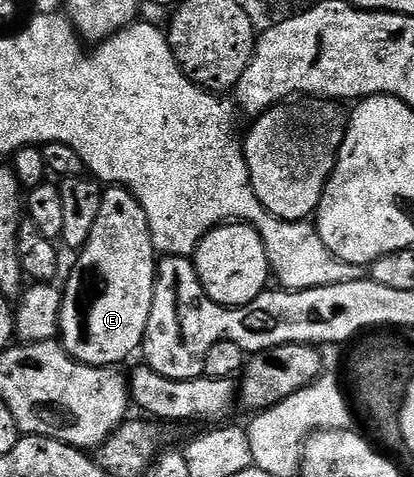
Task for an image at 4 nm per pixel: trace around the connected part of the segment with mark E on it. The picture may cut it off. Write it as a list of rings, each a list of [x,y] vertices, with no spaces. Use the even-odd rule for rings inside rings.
[[[122,187],[104,188],[97,223],[93,223],[93,231],[89,231],[89,239],[83,244],[78,257],[79,262],[67,281],[67,289],[62,290],[58,340],[66,353],[82,365],[122,366],[122,361],[129,360],[134,353],[136,356],[143,344],[145,327],[149,327],[149,311],[153,311],[157,272],[157,254],[151,242],[149,219],[141,203],[137,203],[129,190]]]

